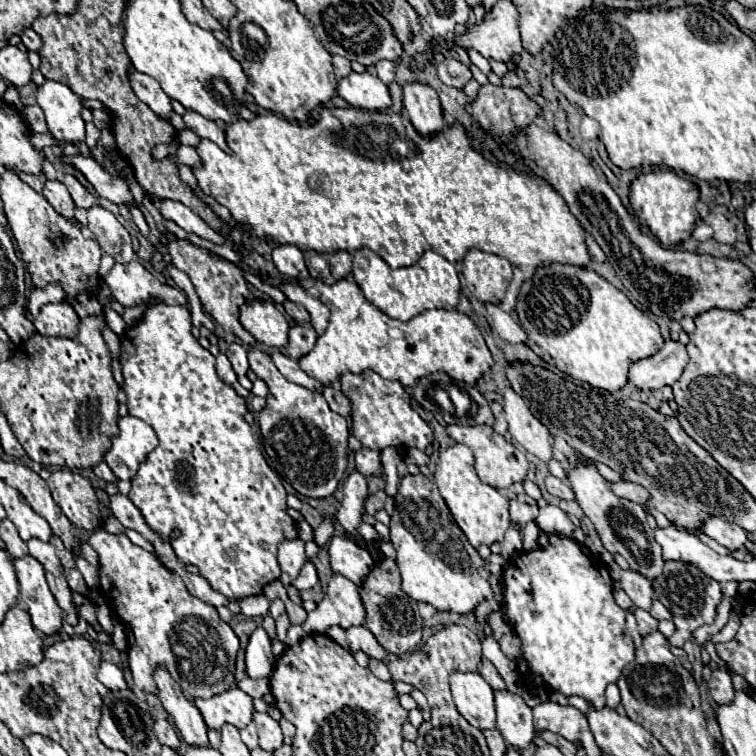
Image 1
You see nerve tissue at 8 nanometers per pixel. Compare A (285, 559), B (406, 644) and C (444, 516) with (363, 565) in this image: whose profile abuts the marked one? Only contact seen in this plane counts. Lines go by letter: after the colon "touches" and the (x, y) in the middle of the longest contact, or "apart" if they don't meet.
A: apart
B: touches (369, 573)
C: apart

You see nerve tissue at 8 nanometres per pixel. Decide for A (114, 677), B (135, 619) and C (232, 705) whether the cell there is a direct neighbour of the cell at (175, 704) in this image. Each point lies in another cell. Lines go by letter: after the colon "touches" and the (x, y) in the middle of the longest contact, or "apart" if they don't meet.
A: apart
B: touches (173, 680)
C: touches (201, 715)

